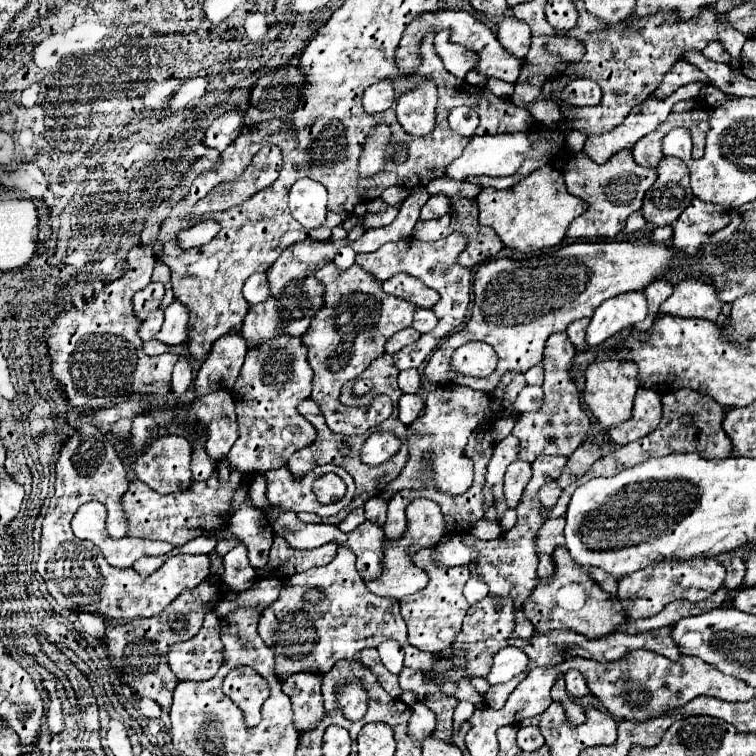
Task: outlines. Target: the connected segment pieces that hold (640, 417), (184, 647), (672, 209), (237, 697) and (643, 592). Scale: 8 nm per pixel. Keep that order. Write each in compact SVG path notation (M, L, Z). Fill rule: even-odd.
M639 388L635 396L635 406L633 406L633 418L619 424L617 428L611 428L609 434L615 444L619 446L629 444L653 432L661 422L661 414L663 414L661 396L655 390Z
M213 610L207 612L197 636L171 646L167 660L179 680L207 680L217 674L223 664L223 644L219 640L219 618Z
M663 158L657 168L657 180L643 198L643 216L655 226L677 222L681 212L691 204L693 192L689 186L689 172L683 160Z
M239 666L231 670L223 682L223 692L239 706L243 712L247 728L253 728L261 720L261 706L269 698L269 686L249 666Z
M703 558L703 560L661 560L651 564L649 568L637 570L623 580L619 580L619 592L617 598L621 600L625 612L629 618L649 618L661 612L669 602L673 600L689 600L699 602L707 600L713 592L721 588L725 580L725 568L715 558Z

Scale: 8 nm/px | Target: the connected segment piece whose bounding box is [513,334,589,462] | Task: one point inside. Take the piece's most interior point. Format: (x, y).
(559, 426)

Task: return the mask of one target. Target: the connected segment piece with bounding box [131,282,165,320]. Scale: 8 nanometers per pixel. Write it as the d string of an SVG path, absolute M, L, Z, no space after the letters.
M151 282L147 288L139 290L135 296L133 296L133 312L139 320L145 320L147 314L155 308L159 308L161 300L163 300L163 284L155 284Z

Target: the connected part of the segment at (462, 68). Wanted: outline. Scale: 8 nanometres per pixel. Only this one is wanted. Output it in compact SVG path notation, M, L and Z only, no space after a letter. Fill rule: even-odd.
M441 30L435 36L435 50L439 52L439 58L443 60L445 68L459 80L463 80L467 76L467 72L475 70L475 62L479 60L479 58L475 58L475 52L471 52L469 48L449 42L447 30Z

